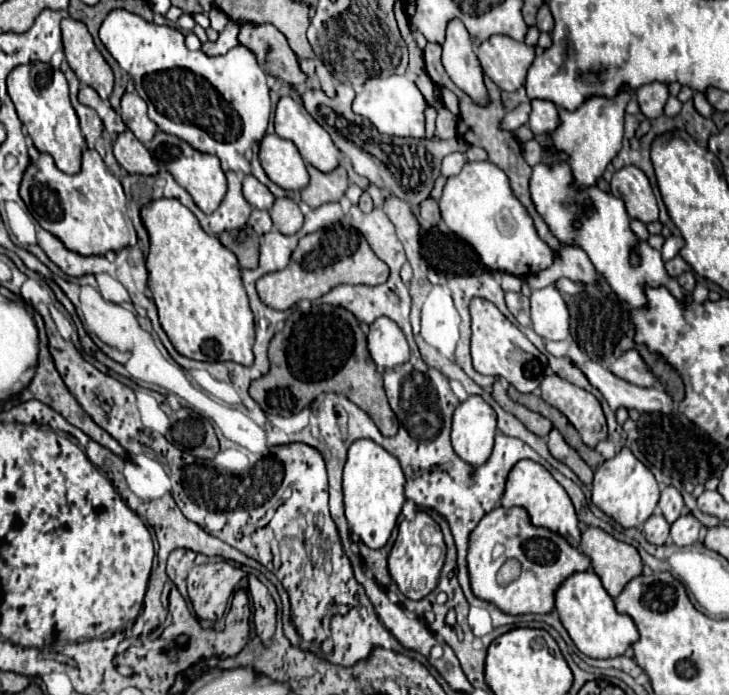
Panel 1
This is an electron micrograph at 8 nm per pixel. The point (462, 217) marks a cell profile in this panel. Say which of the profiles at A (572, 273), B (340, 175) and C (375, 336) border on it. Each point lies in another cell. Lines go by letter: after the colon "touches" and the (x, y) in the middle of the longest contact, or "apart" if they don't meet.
A: touches (541, 269)
B: apart
C: apart

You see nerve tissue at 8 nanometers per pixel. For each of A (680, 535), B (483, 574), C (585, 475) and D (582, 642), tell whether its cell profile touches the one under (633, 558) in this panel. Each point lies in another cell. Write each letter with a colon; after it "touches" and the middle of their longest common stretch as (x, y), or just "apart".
A: apart
B: touches (585, 555)
C: apart
D: touches (601, 583)

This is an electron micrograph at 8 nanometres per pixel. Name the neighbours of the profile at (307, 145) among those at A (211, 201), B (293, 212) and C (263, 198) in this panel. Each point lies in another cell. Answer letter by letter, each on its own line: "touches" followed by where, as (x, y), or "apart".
A: apart
B: apart
C: apart

